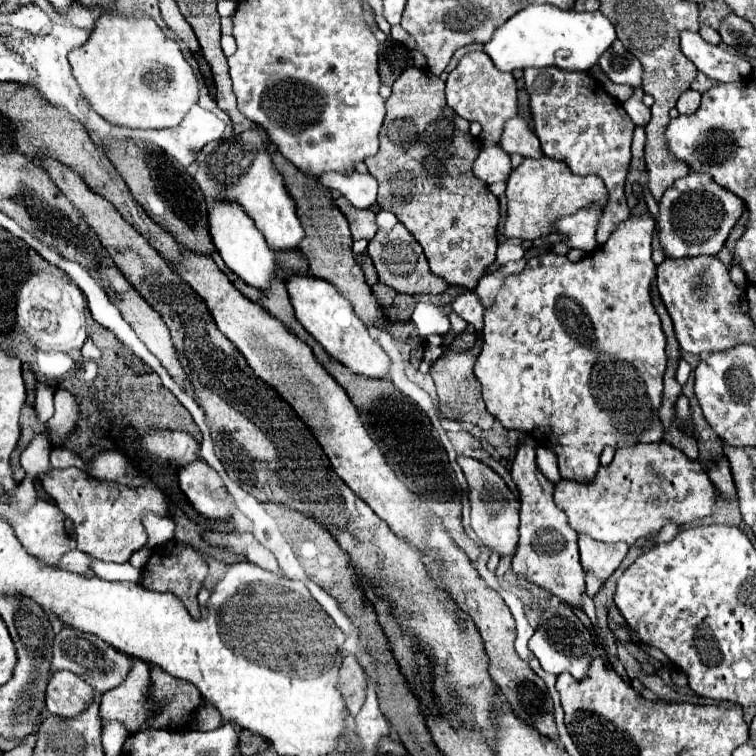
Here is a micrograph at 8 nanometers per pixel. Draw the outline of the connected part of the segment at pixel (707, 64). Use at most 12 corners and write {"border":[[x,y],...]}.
{"border":[[682,31],[682,53],[720,83],[744,81],[746,59]]}

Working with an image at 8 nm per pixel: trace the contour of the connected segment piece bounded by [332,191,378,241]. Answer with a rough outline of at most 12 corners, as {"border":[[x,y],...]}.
{"border":[[338,191],[332,199],[346,215],[352,239],[370,241],[376,231],[376,215],[356,209]]}

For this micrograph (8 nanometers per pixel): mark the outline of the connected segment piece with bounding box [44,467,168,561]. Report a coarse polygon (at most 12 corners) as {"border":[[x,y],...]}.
{"border":[[52,469],[44,491],[74,521],[78,545],[128,561],[146,545],[142,511],[168,515],[154,485],[92,485]]}

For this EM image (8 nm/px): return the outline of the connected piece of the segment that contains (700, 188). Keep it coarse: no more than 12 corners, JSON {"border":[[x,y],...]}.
{"border":[[708,173],[660,201],[666,257],[716,255],[744,201]]}

